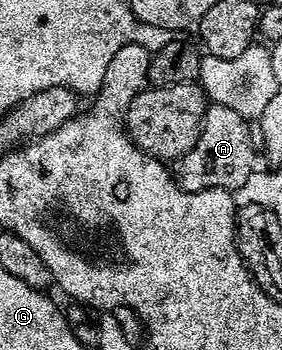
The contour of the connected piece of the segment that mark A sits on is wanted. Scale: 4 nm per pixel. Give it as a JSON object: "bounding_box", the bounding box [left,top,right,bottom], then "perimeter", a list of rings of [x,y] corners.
{"bounding_box":[182,104,258,187],"perimeter":[[[209,104],[207,108],[205,108],[204,111],[204,122],[202,123],[202,127],[200,128],[200,134],[198,135],[198,139],[194,143],[194,147],[192,148],[189,153],[185,153],[182,158],[182,164],[184,164],[184,169],[188,173],[193,173],[196,177],[209,177],[211,184],[216,187],[237,187],[244,183],[246,181],[246,177],[252,173],[254,170],[254,166],[257,164],[256,161],[256,155],[258,159],[258,153],[256,150],[256,153],[254,150],[252,150],[252,137],[254,141],[254,133],[252,130],[252,133],[250,130],[248,130],[248,121],[246,118],[243,117],[242,114],[239,113],[238,110],[232,109],[233,106],[231,104],[226,105],[220,105],[220,104]]]}

